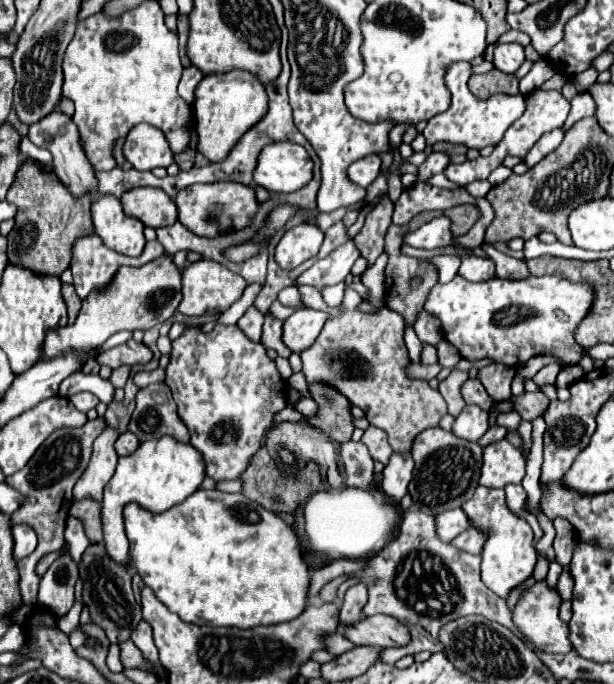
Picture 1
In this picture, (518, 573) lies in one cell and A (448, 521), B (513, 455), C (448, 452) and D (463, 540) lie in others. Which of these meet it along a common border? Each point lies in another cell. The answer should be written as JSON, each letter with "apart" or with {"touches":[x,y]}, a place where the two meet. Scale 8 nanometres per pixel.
{"A":{"touches":[467,516]},"B":{"touches":[491,487]},"C":{"touches":[471,496]},"D":{"touches":[484,534]}}

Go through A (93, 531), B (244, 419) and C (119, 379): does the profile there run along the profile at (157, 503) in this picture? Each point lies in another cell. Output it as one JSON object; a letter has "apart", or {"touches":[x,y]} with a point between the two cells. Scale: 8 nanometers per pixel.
{"A":{"touches":[100,522]},"B":{"touches":[200,456]},"C":"apart"}

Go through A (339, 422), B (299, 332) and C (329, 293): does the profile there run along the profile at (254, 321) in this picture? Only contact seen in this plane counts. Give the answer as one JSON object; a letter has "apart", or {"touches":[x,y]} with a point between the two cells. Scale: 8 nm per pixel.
{"A":"apart","B":"apart","C":"apart"}

